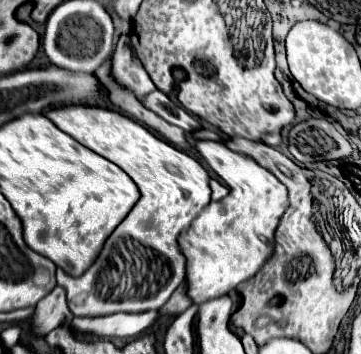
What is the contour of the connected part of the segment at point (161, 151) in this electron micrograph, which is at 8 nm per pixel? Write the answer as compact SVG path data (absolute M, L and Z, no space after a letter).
M71 105L61 107L49 113L49 119L67 135L77 139L81 145L89 147L91 151L99 153L101 157L119 165L139 187L141 199L129 211L129 215L119 223L115 233L109 235L105 241L103 251L95 259L95 263L81 275L81 277L67 277L61 269L57 269L57 283L67 287L67 303L75 317L97 317L97 315L111 315L111 313L145 313L161 309L173 291L185 279L185 257L179 247L179 235L191 225L191 221L201 213L201 209L211 201L209 189L209 175L199 161L189 157L187 153L175 149L161 137L153 135L141 123L99 107L85 107L85 105Z

